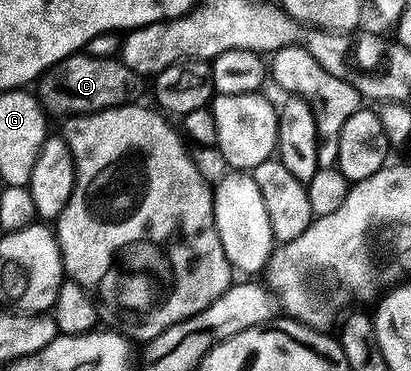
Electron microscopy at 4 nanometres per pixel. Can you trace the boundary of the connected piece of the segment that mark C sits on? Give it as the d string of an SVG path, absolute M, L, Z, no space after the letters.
M83 51L71 53L56 65L51 65L38 78L38 100L49 114L79 115L101 113L104 109L117 110L122 105L136 103L144 93L145 78L130 71L126 63L113 57L91 57Z

